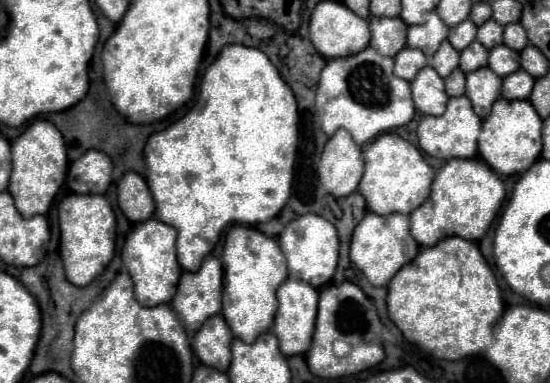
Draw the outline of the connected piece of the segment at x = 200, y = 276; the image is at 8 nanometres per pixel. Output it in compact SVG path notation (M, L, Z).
M207 256L197 272L183 272L177 294L171 302L179 320L189 332L221 312L223 266L215 256Z

